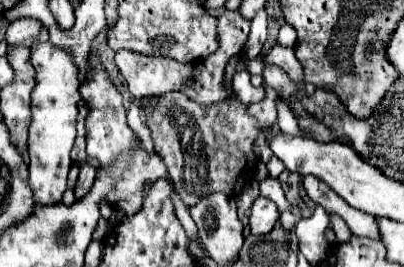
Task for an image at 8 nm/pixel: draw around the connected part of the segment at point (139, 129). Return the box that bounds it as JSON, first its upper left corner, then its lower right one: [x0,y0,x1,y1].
[127,103,155,155]

